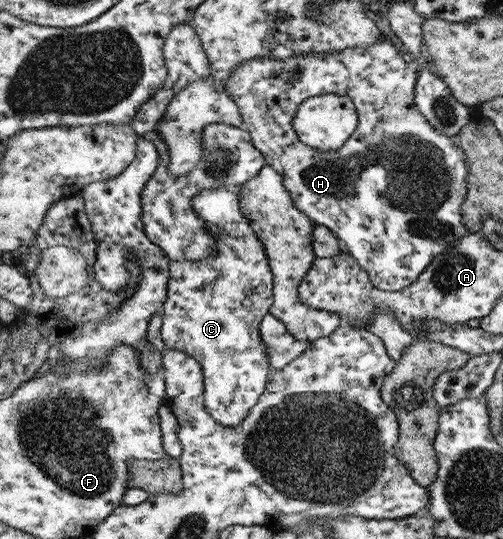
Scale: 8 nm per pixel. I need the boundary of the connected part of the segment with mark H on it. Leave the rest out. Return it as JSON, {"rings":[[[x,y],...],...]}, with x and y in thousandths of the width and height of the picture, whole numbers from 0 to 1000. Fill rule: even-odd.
{"rings":[[[761,67],[753,78],[746,78],[736,87],[686,89],[684,93],[664,95],[664,98],[640,98],[640,102],[628,102],[628,98],[583,102],[581,106],[547,108],[545,111],[503,108],[467,126],[455,139],[451,160],[447,160],[453,163],[453,174],[481,200],[483,232],[505,256],[507,273],[515,275],[515,280],[529,286],[533,293],[543,293],[539,310],[563,327],[563,343],[575,356],[577,369],[584,373],[588,388],[596,395],[604,395],[612,406],[620,408],[620,414],[642,417],[660,427],[660,432],[682,449],[684,460],[736,508],[746,532],[771,542],[799,538],[811,532],[815,525],[823,525],[857,494],[859,482],[871,477],[877,468],[889,466],[891,460],[903,456],[903,451],[915,449],[922,438],[938,434],[930,429],[930,419],[922,417],[920,401],[922,371],[928,369],[928,356],[934,353],[934,340],[930,338],[934,310],[926,301],[922,280],[907,267],[903,256],[877,247],[855,228],[837,208],[833,195],[823,193],[823,156],[827,156],[827,141],[819,137],[819,130],[811,130],[811,119],[803,115],[799,102],[791,100],[787,85]],[[660,173],[694,178],[704,187],[706,199],[712,202],[716,237],[700,245],[698,256],[684,265],[676,278],[646,284],[604,267],[594,258],[594,250],[581,230],[581,221],[592,208],[594,197],[612,184]]]}

